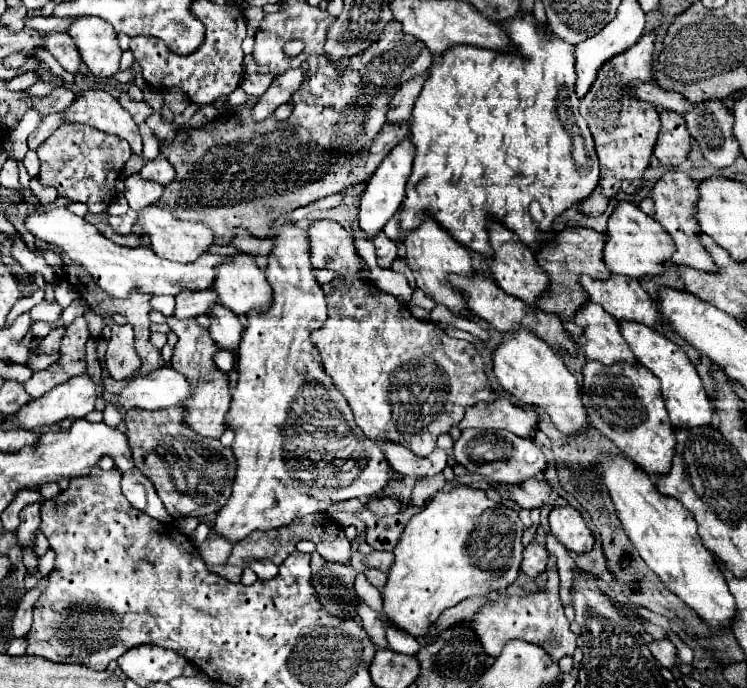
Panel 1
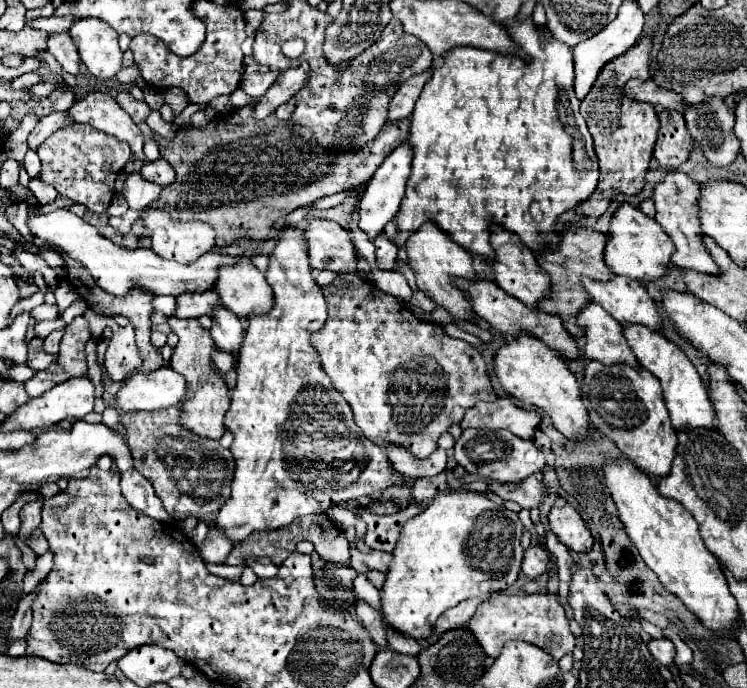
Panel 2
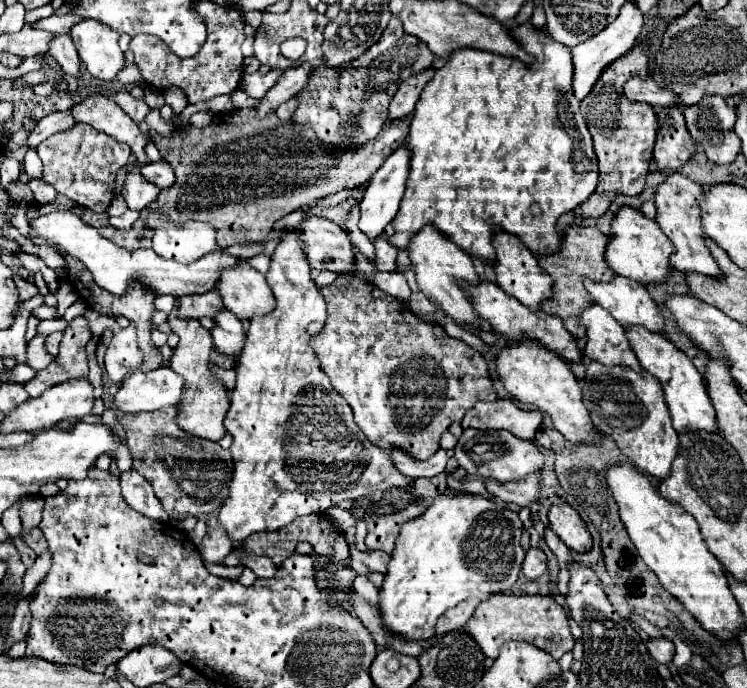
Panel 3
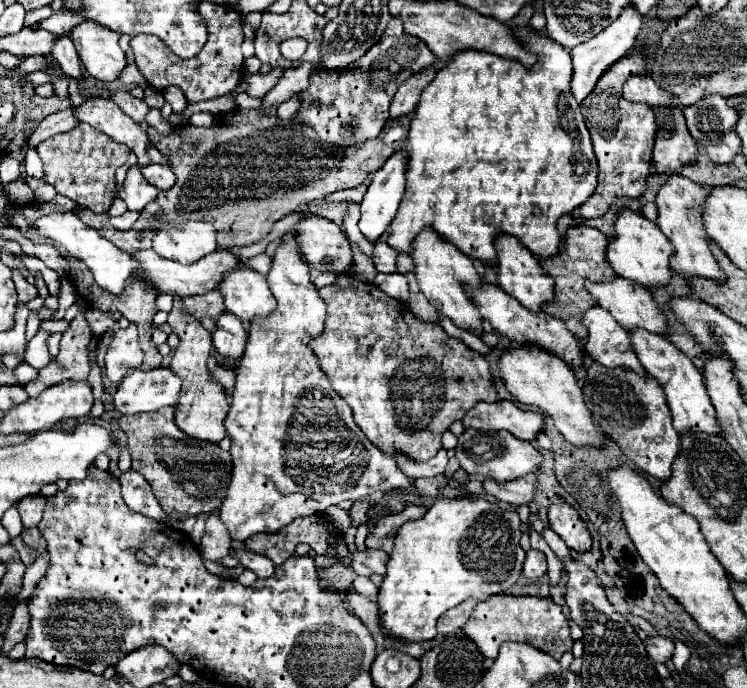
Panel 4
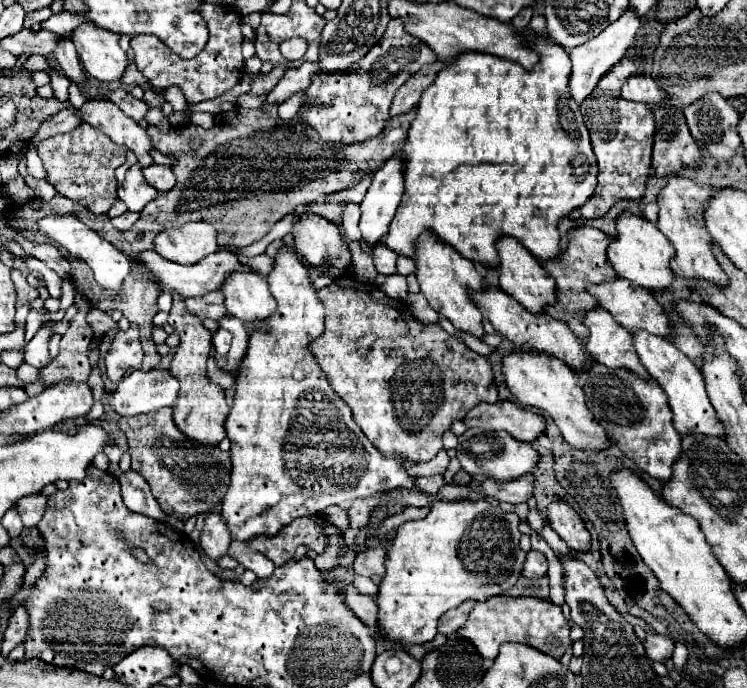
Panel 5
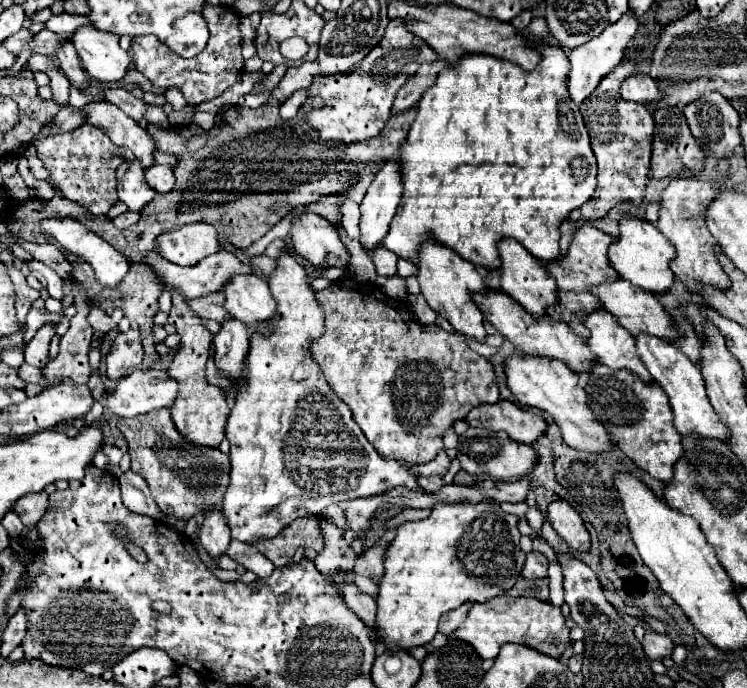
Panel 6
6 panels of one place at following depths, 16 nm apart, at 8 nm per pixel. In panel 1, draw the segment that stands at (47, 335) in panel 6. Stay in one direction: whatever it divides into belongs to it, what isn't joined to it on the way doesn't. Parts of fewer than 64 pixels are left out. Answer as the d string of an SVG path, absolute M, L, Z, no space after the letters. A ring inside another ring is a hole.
M34 338L32 344L30 344L30 360L28 360L28 366L32 370L42 370L42 368L48 368L50 364L56 364L56 360L60 358L60 352L56 352L56 354L34 354L32 352L32 346L36 346L36 344L38 344L38 340Z

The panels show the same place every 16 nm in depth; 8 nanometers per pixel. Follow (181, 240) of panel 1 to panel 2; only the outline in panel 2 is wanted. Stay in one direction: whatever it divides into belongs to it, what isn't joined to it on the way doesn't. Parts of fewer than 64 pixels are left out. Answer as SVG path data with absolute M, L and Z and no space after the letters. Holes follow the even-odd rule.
M144 208L140 210L140 222L142 226L150 232L150 240L152 240L152 250L168 260L176 260L182 264L190 264L194 262L198 256L206 254L212 246L214 246L214 230L204 224L204 222L180 222L174 220L168 210L164 208Z

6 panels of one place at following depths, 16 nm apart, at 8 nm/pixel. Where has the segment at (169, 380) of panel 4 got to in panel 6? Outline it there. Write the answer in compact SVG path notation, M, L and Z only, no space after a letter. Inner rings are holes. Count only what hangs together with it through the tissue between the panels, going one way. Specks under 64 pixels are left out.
M134 370L116 384L116 390L110 392L106 408L116 416L136 416L160 410L164 406L172 406L176 402L176 394L178 394L178 380L172 380L166 370L146 370L146 372Z

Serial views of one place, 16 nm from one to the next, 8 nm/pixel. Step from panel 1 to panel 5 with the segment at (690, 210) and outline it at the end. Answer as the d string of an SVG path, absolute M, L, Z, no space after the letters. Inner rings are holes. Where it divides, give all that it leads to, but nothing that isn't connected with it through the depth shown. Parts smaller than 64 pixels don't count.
M672 176L668 180L668 184L660 190L660 196L656 200L660 206L656 226L676 248L676 256L670 260L670 268L674 270L674 274L684 278L688 282L688 286L692 286L692 280L696 280L696 278L714 282L718 286L724 286L728 282L728 276L722 272L722 268L718 266L716 258L710 250L710 244L714 240L706 232L704 220L702 220L704 204L712 196L712 190L714 188L708 184L698 184L698 182L692 182L690 178L684 178L684 176Z

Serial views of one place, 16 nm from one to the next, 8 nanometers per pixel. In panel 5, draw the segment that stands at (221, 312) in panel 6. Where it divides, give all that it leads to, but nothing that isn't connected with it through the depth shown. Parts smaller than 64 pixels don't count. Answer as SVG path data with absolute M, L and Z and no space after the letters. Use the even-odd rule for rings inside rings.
M220 290L208 292L208 296L196 296L196 298L184 298L184 306L188 312L192 312L198 318L212 318L220 320L226 314L224 308L224 296Z

